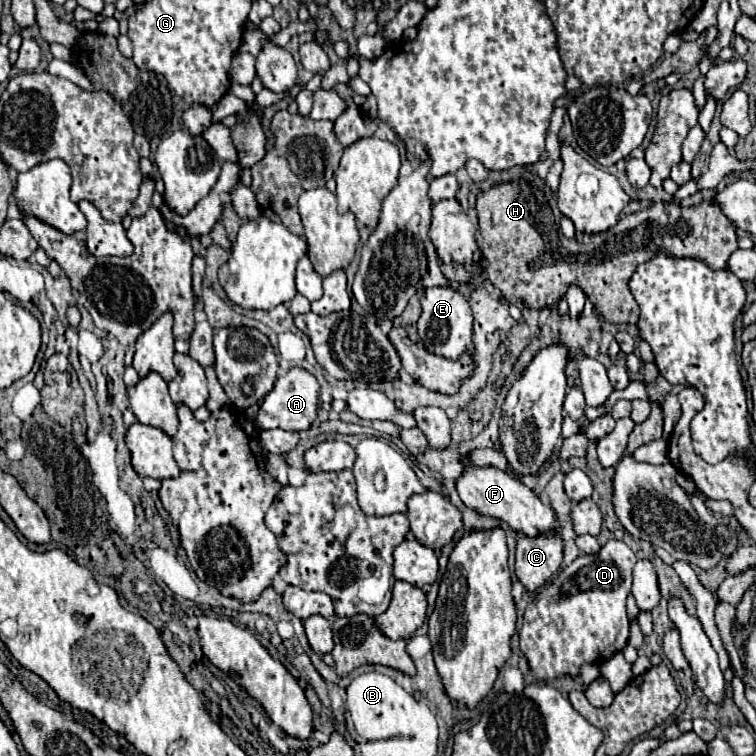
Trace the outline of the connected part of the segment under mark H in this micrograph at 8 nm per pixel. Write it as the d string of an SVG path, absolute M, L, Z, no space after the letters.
M524 179L504 181L480 191L476 209L480 221L478 245L488 263L484 275L500 289L502 297L516 295L528 307L542 309L544 305L556 305L568 285L578 283L608 323L638 321L638 303L624 285L630 283L634 269L658 251L672 257L694 257L712 269L726 269L730 253L738 249L738 235L732 221L712 199L696 207L656 203L650 209L622 217L604 233L574 239L566 239L560 231L554 231L554 215L544 191Z

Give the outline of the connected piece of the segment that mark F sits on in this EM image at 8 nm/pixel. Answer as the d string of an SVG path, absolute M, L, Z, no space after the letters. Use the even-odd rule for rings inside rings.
M464 455L460 459L460 465L462 465L462 475L456 479L456 489L466 507L472 507L472 509L480 511L482 515L492 515L492 517L508 523L514 531L520 531L528 537L536 537L540 533L554 529L556 515L554 515L552 507L542 503L540 497L530 487L526 487L520 479L516 479L516 477L508 475L506 471L496 469L492 465L478 467L478 465L470 463L468 455Z

